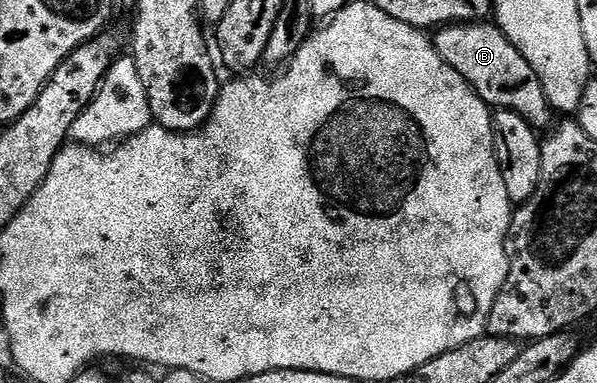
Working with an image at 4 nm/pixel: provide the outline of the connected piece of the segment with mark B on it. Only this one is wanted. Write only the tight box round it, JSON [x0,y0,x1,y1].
[436,23,555,131]

